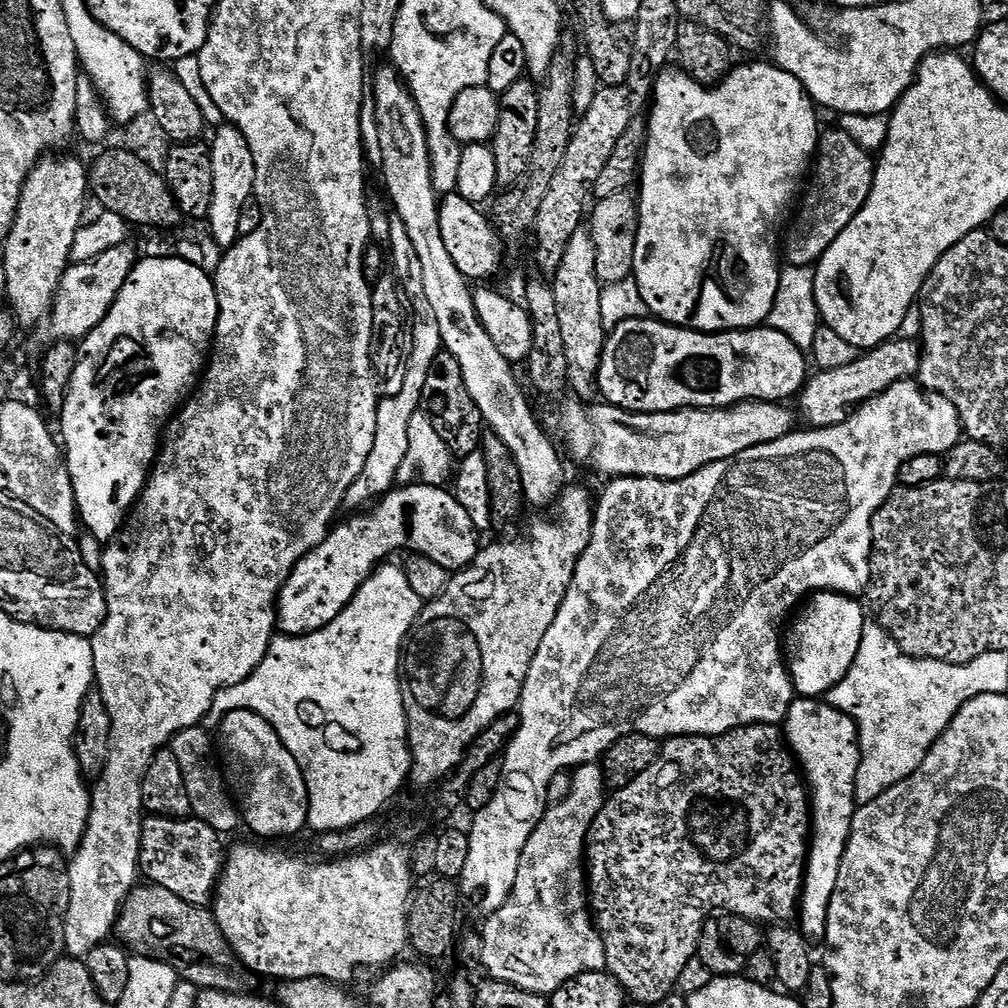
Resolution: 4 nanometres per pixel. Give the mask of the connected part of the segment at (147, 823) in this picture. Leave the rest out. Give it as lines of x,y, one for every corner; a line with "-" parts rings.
145,815
140,835
140,872
148,875
151,883
178,894
182,902
201,906
211,905
216,895
216,884
226,859
225,837
195,818
175,820
169,816

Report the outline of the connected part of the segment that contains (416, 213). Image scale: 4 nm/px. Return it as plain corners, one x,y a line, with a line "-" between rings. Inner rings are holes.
387,67
378,69
376,77
373,80
371,77
370,80
370,102
374,105
374,114
378,122
378,142
382,145
379,163
384,164
384,188
392,199
391,211
395,219
406,226
406,231
410,234
410,242
413,243
418,259
422,262
422,282
426,285
426,302
430,302
431,315
438,322
438,330
442,330
443,351
454,354
454,358
458,358
458,366
462,366
462,378
466,382
466,390
470,390
470,398
474,398
474,406
478,406
491,435
497,436
506,446
506,450
510,450
514,462
518,462
525,501
531,507
532,504
536,508
548,508
551,504
553,507
566,487
564,464
560,461
561,449
559,447
556,449
552,445
551,438
544,433
543,426
536,421
536,416
532,413
532,408
528,405
528,400
524,397
515,374
512,373
513,361
502,358
502,354
498,354
498,346
494,346
490,334
486,334
472,301
473,289
470,287
470,282
458,270
458,266
454,266
454,258
450,258
450,250
446,250
446,242
442,242
440,200
432,181
432,155
428,149
424,119
414,102
412,91
404,83
404,77
396,71
395,67

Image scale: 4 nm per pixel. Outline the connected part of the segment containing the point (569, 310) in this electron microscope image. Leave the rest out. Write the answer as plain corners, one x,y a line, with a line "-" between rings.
581,230
574,234
574,238
570,238
570,246
566,246
566,254
562,254
562,266
558,266
558,270
551,277
550,283
552,286
552,293
554,294
554,306
558,306
558,326
562,326
562,346
566,350
566,358
568,359
568,383
571,391
576,391
577,393
573,393
575,393
581,401
588,402
591,401
591,396
593,395
595,397
598,392
596,375
600,373
600,359
604,353
604,341
606,339
606,329
602,322
602,285
596,273
596,247
592,241
591,231

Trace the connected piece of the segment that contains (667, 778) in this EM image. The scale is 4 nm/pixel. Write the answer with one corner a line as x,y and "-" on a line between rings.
748,724
745,728
735,728
721,736
674,736
665,739
654,766
638,774
630,786
615,789
605,799
588,835
586,883
590,893
590,908
606,950
607,971
623,986
627,999
637,1000
640,1006
647,1006
650,1002
662,1002
677,991
678,974
682,974
686,962
697,959
700,935
710,914
741,916
761,926
795,921
800,906
800,893
804,891
811,835
812,805
808,785
777,725

